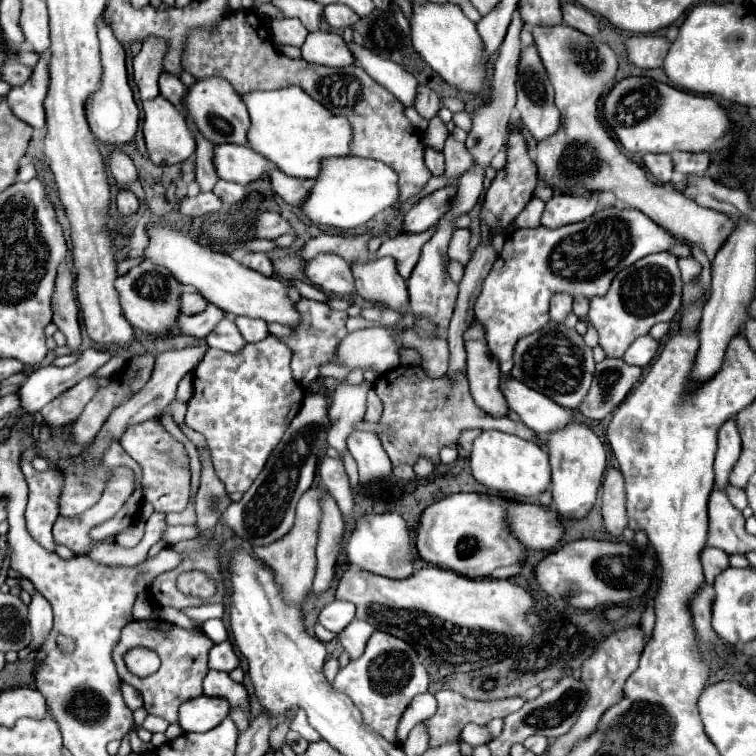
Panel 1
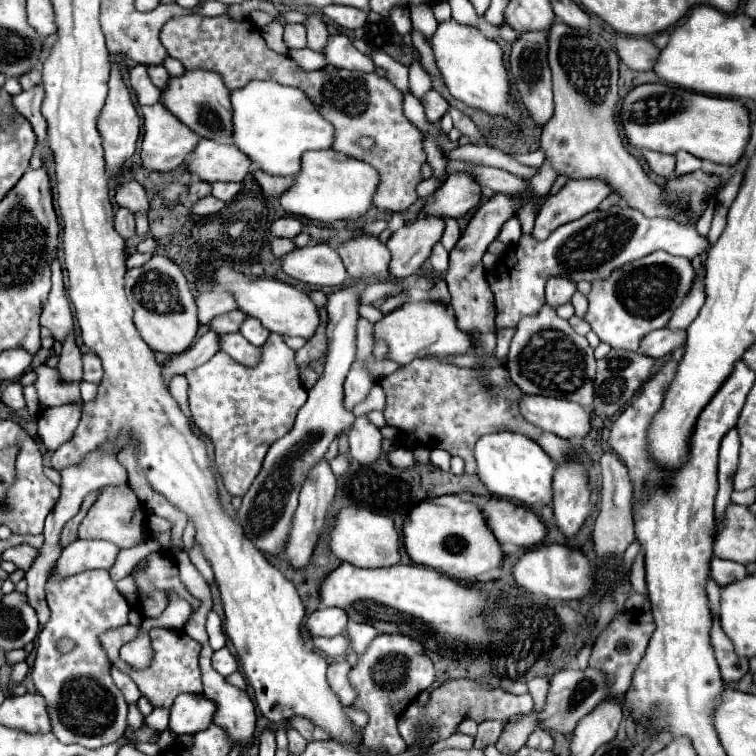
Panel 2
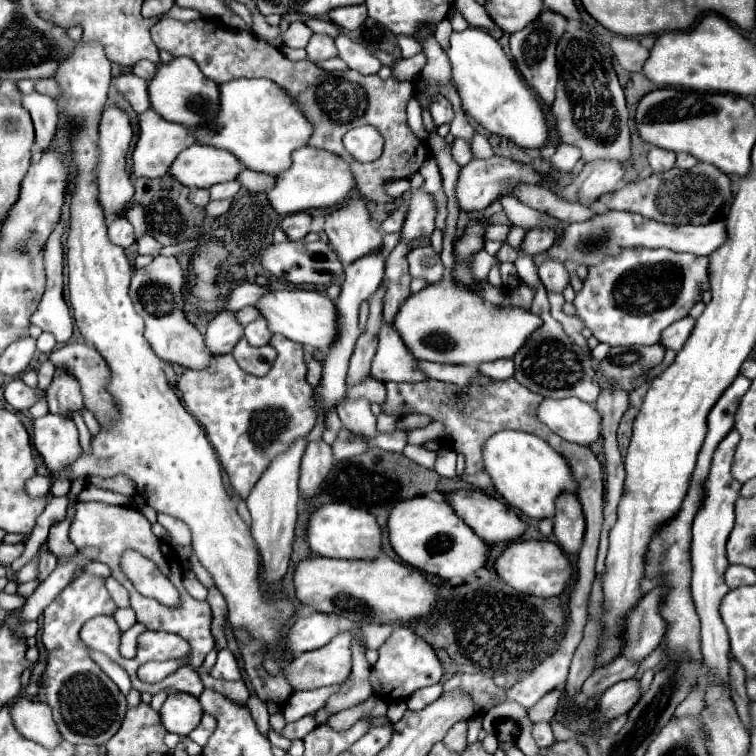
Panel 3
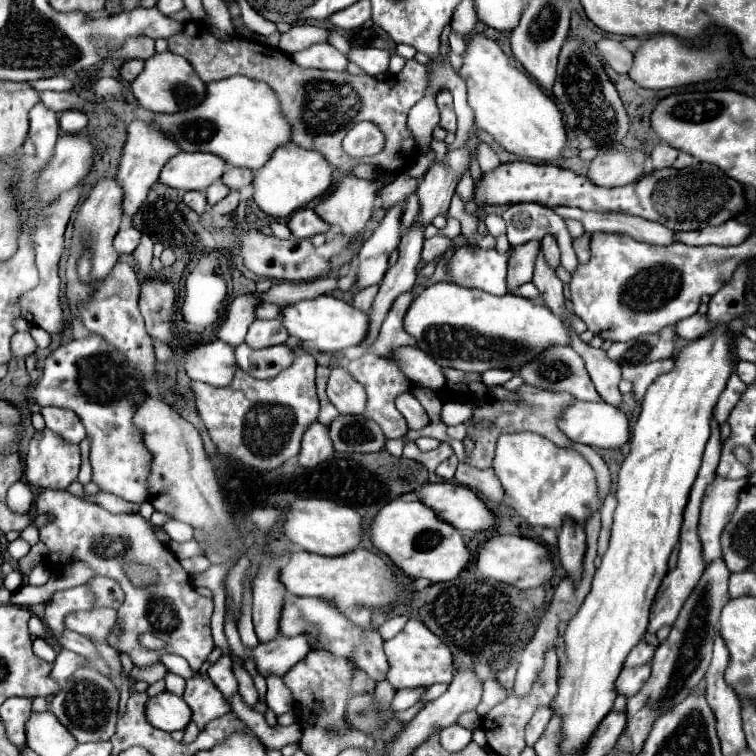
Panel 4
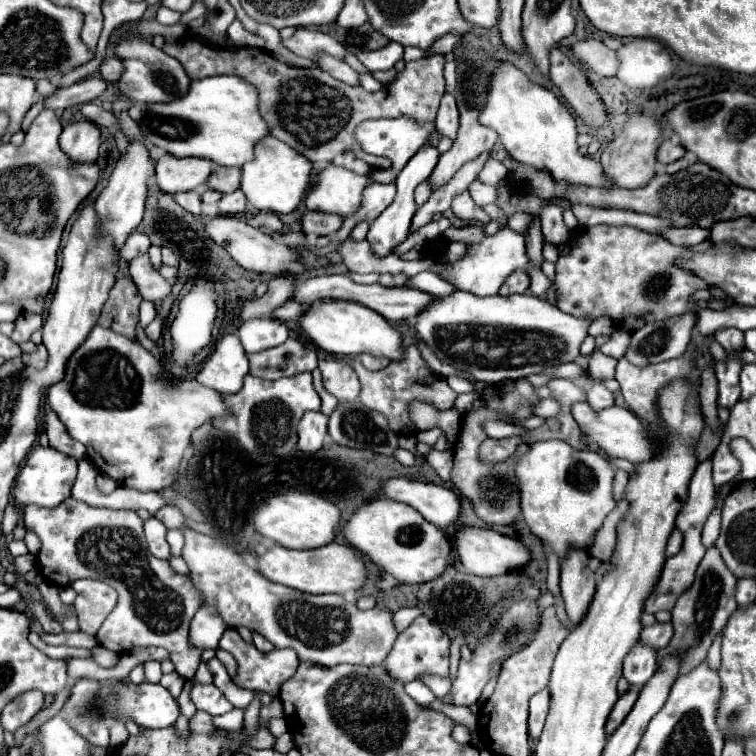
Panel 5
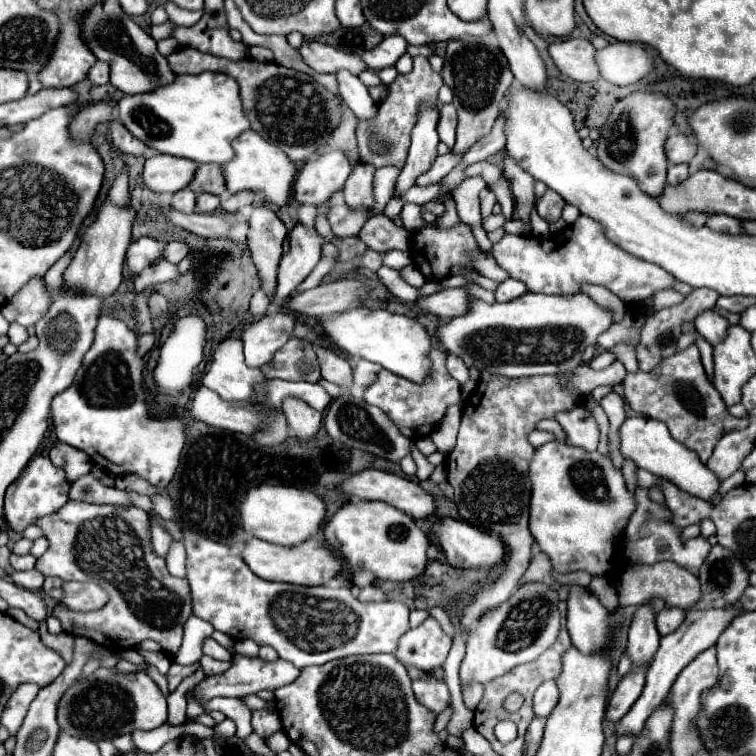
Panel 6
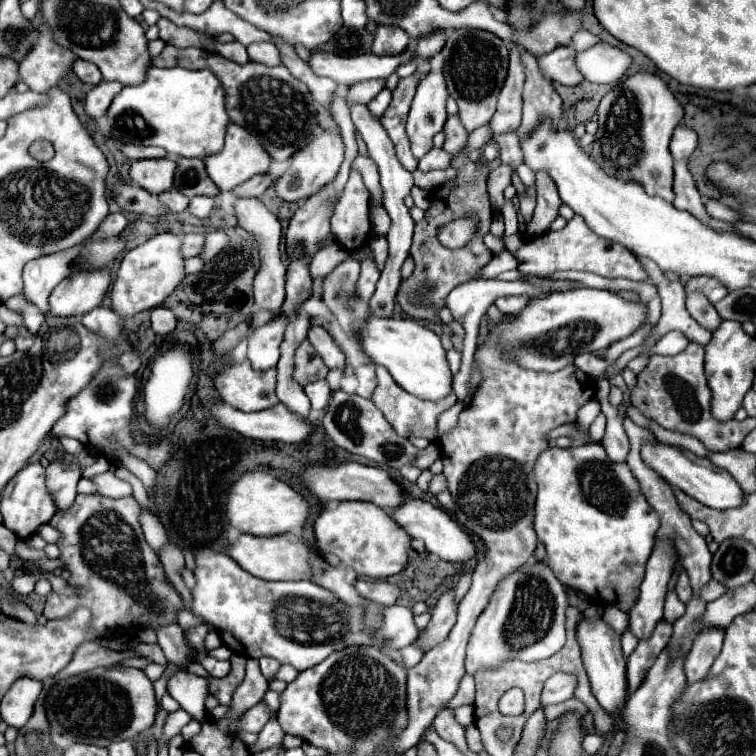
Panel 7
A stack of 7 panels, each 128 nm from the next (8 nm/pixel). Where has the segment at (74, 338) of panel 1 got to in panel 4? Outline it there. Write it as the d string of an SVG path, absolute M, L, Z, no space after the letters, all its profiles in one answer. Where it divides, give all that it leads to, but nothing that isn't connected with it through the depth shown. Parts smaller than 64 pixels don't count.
M50 406L50 408L42 408L42 416L46 422L46 428L58 434L64 442L80 444L84 440L86 436L84 426L80 424L80 420L76 420L76 416L72 416L72 412Z

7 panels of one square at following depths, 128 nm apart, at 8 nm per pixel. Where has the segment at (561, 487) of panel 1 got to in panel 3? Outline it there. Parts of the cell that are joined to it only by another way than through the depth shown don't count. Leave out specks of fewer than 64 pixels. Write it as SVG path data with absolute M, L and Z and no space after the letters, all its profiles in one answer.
M562 494L556 500L556 516L554 516L554 538L558 546L568 556L576 556L582 546L584 532L586 524L578 498L574 494Z

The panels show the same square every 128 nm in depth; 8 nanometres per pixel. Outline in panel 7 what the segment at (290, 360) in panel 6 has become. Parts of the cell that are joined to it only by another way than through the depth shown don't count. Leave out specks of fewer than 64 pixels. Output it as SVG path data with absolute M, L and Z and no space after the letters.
M306 340L306 344L300 344L296 350L296 370L294 370L294 380L302 386L316 382L320 378L326 378L328 368L320 360L320 354L312 348L312 344Z

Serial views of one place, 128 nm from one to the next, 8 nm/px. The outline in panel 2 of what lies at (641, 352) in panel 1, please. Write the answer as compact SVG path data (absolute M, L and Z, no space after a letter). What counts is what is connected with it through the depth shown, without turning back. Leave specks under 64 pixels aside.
M662 328L656 332L650 332L642 344L640 344L640 352L644 352L646 356L654 356L654 358L662 358L672 354L676 348L680 348L686 342L686 330L670 330L670 328Z

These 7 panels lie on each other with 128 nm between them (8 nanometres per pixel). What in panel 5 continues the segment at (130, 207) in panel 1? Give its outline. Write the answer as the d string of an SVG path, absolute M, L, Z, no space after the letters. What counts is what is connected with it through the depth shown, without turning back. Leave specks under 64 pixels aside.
M134 232L126 240L124 248L120 250L120 258L124 258L124 260L130 262L130 260L134 260L140 254L148 254L148 248L150 248L150 238L144 236L144 234L140 234L140 232Z

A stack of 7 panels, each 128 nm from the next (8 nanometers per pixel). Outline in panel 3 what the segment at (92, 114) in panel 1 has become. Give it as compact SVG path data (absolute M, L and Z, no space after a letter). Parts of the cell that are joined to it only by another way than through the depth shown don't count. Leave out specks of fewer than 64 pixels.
M108 106L100 120L100 140L98 140L100 160L96 166L96 186L98 186L98 204L102 206L104 216L112 220L118 218L128 208L134 196L134 186L126 170L126 154L128 154L130 140L132 140L132 128L126 112L118 110L116 106Z

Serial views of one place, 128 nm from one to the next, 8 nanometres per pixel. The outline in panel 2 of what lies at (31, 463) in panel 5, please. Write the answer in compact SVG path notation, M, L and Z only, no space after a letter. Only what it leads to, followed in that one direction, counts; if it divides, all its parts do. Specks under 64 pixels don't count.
M66 404L46 408L38 416L38 436L48 452L56 452L64 442L68 442L78 426L82 406Z

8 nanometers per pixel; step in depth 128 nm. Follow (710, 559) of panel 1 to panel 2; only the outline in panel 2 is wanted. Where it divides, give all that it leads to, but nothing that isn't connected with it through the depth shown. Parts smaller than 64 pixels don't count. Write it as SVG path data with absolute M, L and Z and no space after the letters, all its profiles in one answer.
M714 558L710 562L710 574L720 586L726 586L726 584L732 584L736 580L744 580L748 576L748 570L746 570L744 564Z

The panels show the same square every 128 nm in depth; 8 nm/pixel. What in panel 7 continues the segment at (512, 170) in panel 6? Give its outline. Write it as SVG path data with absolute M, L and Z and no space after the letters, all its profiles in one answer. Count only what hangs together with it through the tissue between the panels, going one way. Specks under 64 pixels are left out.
M514 132L498 134L494 138L494 142L498 144L498 152L500 152L500 160L502 162L510 162L514 168L518 164L522 164L522 150L520 150L520 142L518 142Z

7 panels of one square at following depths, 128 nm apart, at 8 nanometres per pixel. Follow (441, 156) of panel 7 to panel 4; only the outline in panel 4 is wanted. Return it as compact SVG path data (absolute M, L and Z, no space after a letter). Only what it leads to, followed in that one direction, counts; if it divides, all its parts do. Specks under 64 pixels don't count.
M414 192L414 194L410 194L410 198L406 202L406 210L404 210L404 216L402 216L402 228L406 228L408 222L416 220L418 212L420 212L420 204L418 204L418 196Z

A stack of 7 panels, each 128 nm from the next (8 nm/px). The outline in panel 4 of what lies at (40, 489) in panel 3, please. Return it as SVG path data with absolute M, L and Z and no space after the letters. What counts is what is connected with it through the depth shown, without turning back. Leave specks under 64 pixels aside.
M16 482L8 488L6 504L14 514L26 514L32 508L34 496L36 496L36 492L32 492L32 488L28 488L28 484Z

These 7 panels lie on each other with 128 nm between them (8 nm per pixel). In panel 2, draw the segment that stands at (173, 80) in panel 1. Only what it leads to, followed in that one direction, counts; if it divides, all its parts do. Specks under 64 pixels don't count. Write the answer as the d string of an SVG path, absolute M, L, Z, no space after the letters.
M152 64L152 66L146 66L146 68L148 68L148 76L150 76L152 84L162 90L164 84L168 82L168 76L170 76L170 74L166 72L166 68L164 68L162 64Z

